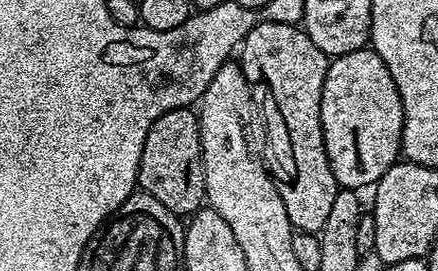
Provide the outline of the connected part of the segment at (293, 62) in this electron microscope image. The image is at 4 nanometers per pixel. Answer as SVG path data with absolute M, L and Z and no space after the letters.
M260 19L259 25L244 36L237 52L237 63L248 82L267 87L275 103L275 108L267 112L275 123L271 128L270 163L279 167L274 169L273 176L291 227L295 232L317 234L325 226L333 198L337 198L341 190L325 154L321 126L321 90L325 86L329 57L302 27Z

